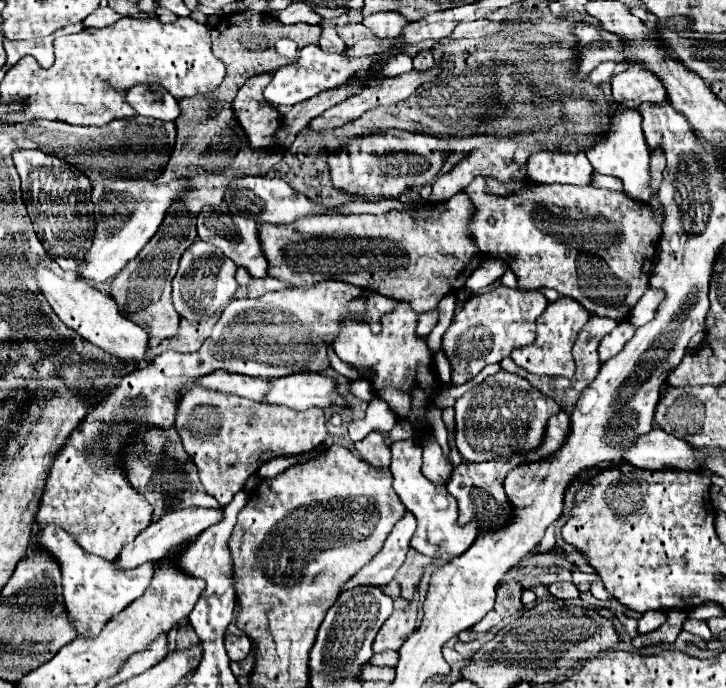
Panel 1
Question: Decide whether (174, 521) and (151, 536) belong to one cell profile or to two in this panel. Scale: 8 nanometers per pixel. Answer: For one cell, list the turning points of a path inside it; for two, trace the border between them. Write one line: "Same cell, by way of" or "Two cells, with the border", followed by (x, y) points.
Same cell, by way of (163, 534)

